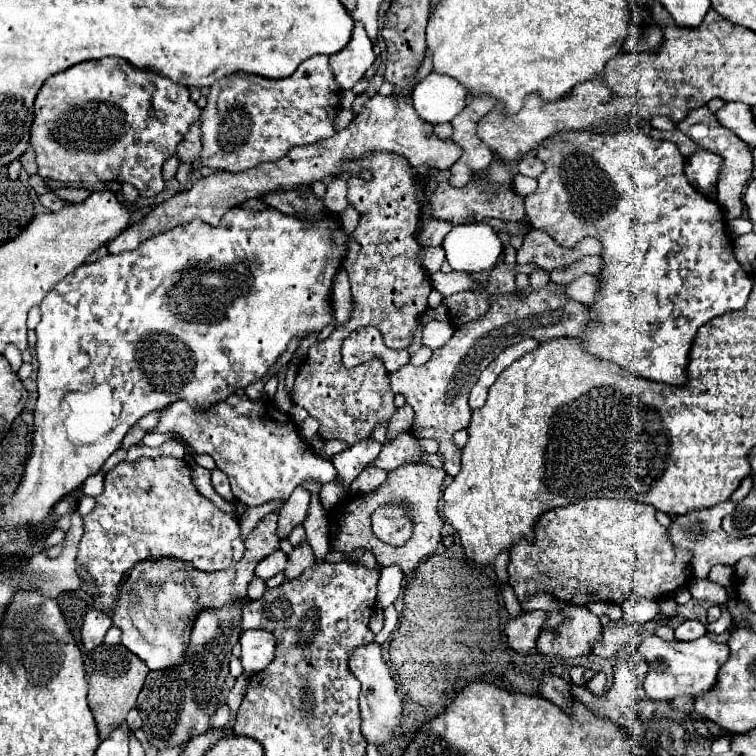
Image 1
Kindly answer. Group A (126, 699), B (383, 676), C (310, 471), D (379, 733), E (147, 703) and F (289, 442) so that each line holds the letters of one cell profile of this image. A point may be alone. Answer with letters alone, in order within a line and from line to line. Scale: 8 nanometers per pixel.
A
B D
C F
E

